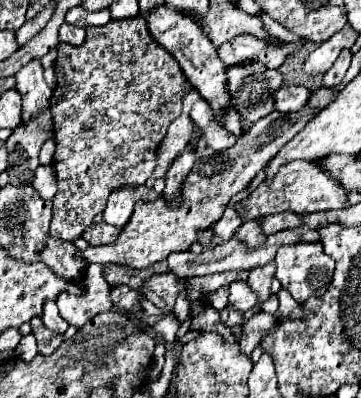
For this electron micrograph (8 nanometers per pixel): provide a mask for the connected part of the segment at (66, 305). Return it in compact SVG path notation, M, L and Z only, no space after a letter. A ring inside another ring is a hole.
M89 264L85 272L85 291L81 295L71 295L71 293L61 293L57 297L57 307L61 317L75 327L83 327L91 317L109 311L113 307L111 303L111 287L103 277L100 264Z

